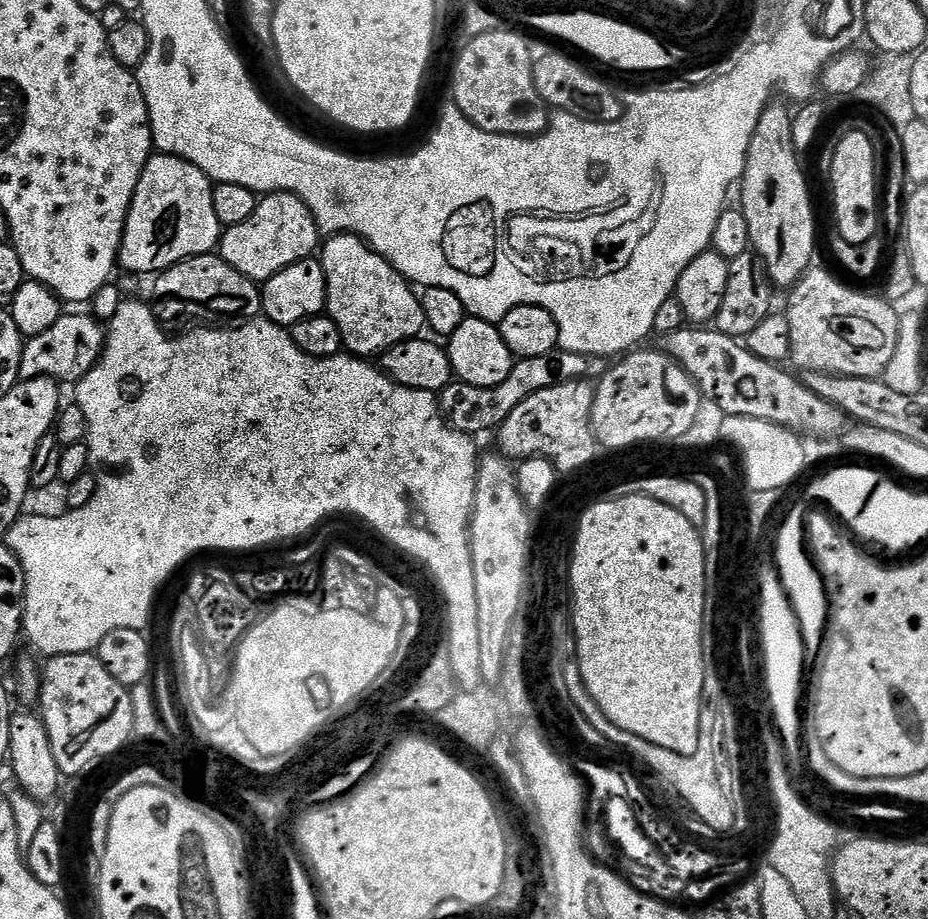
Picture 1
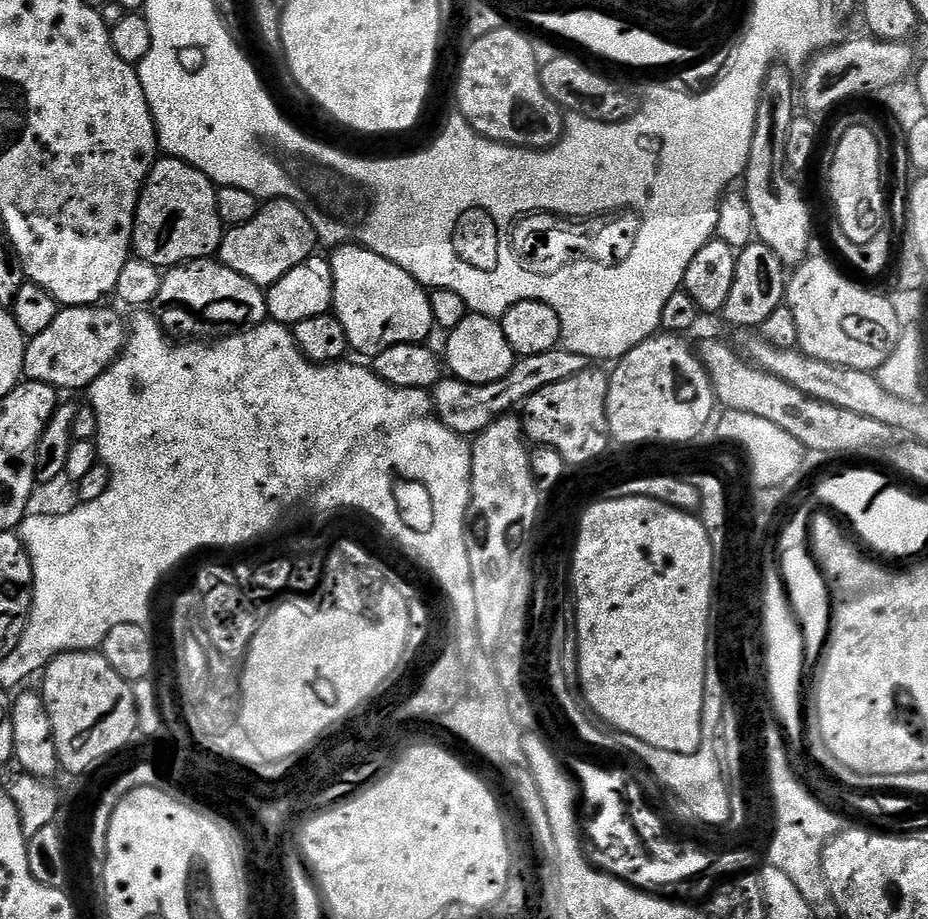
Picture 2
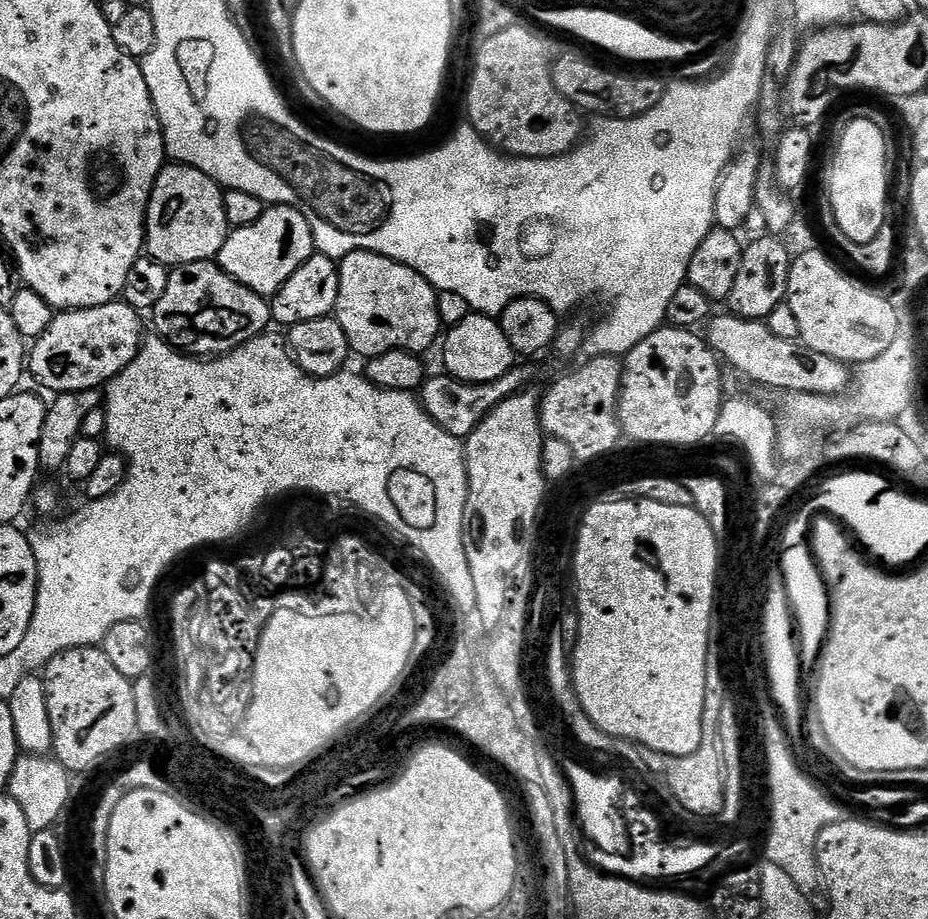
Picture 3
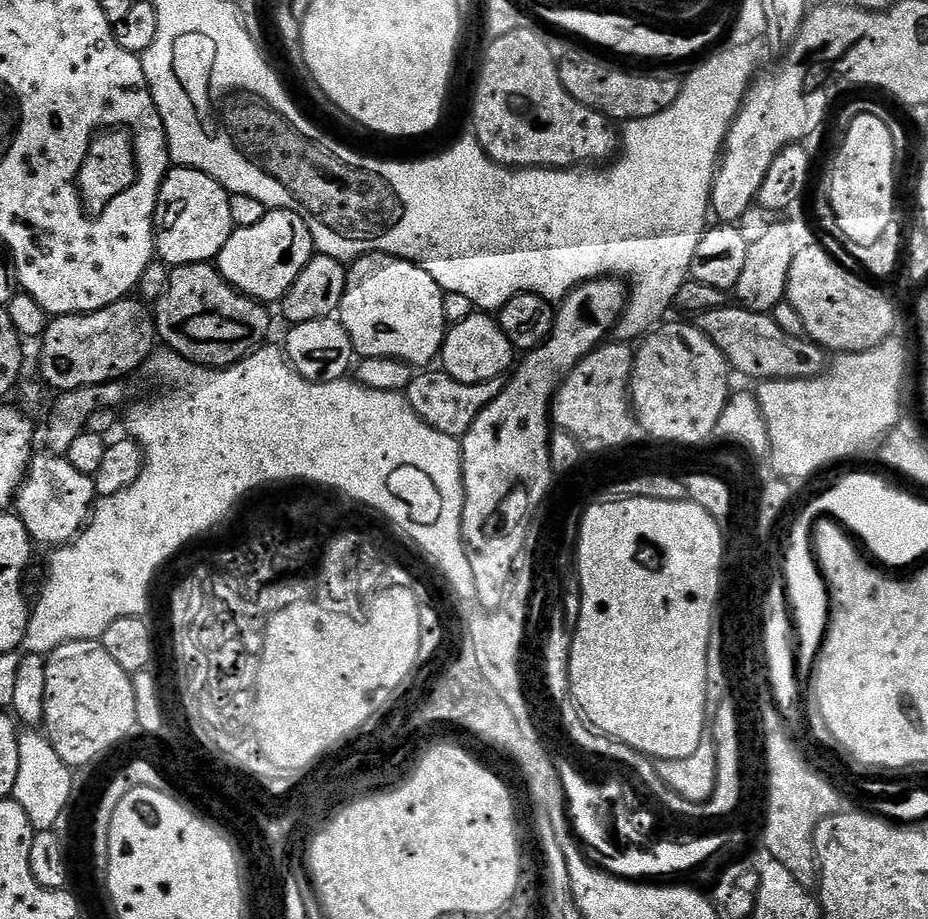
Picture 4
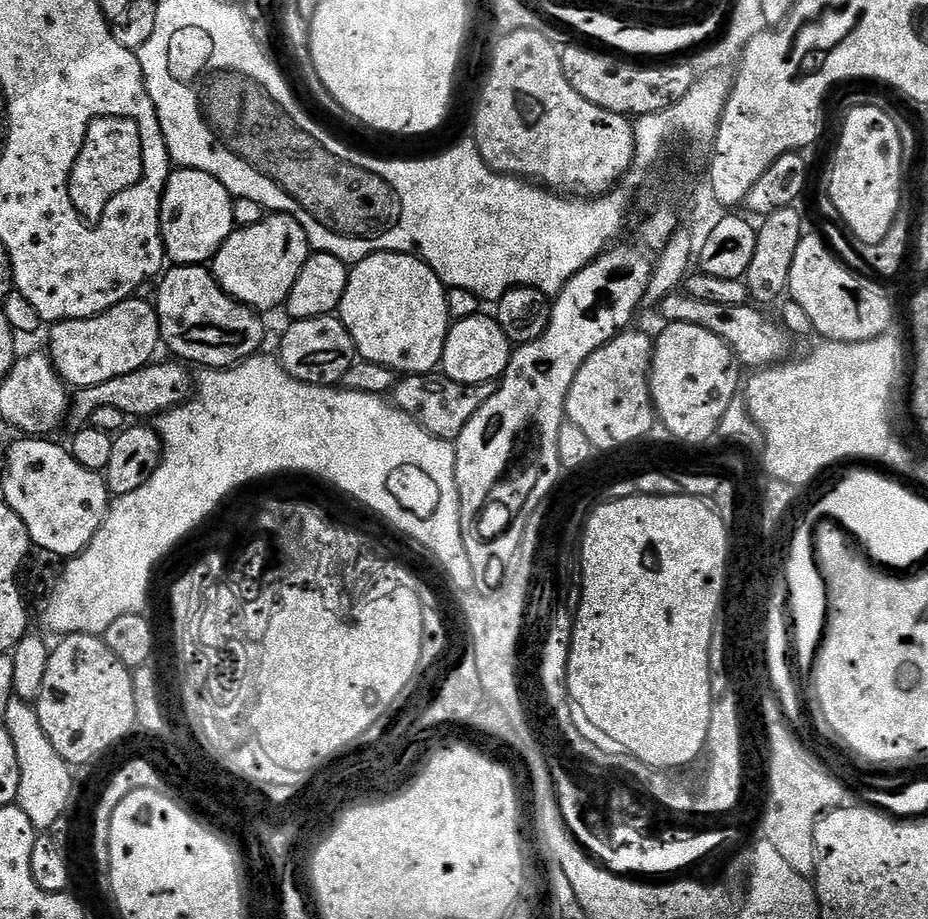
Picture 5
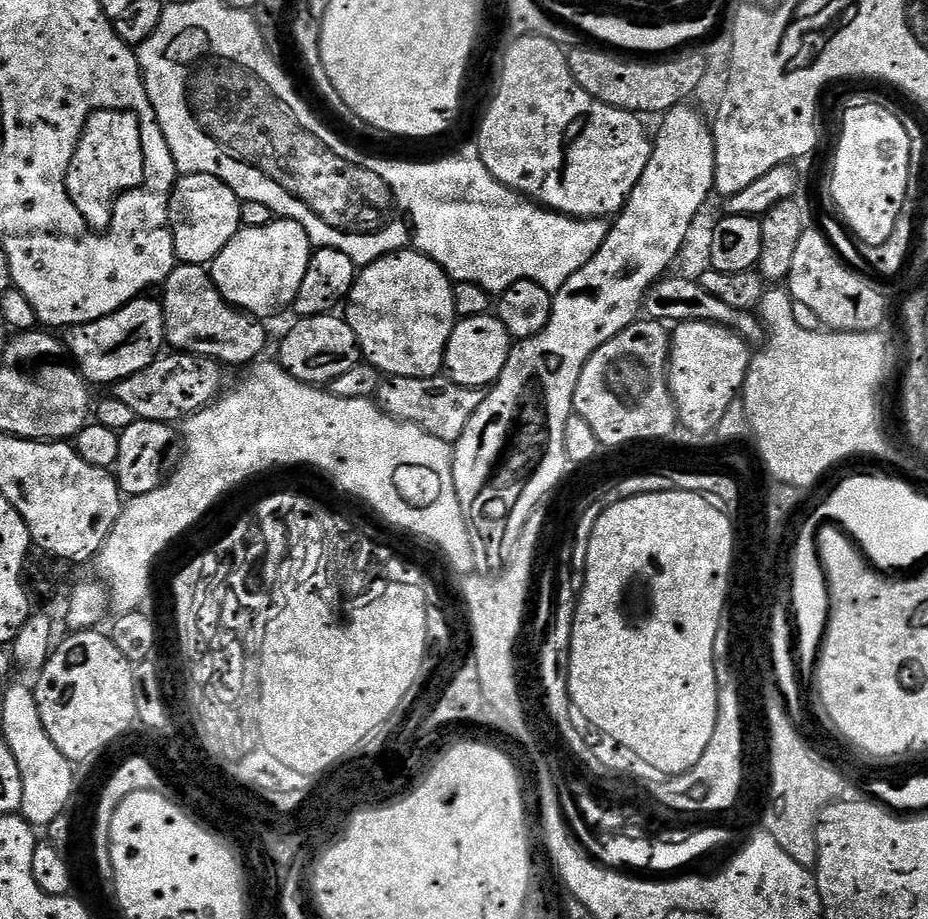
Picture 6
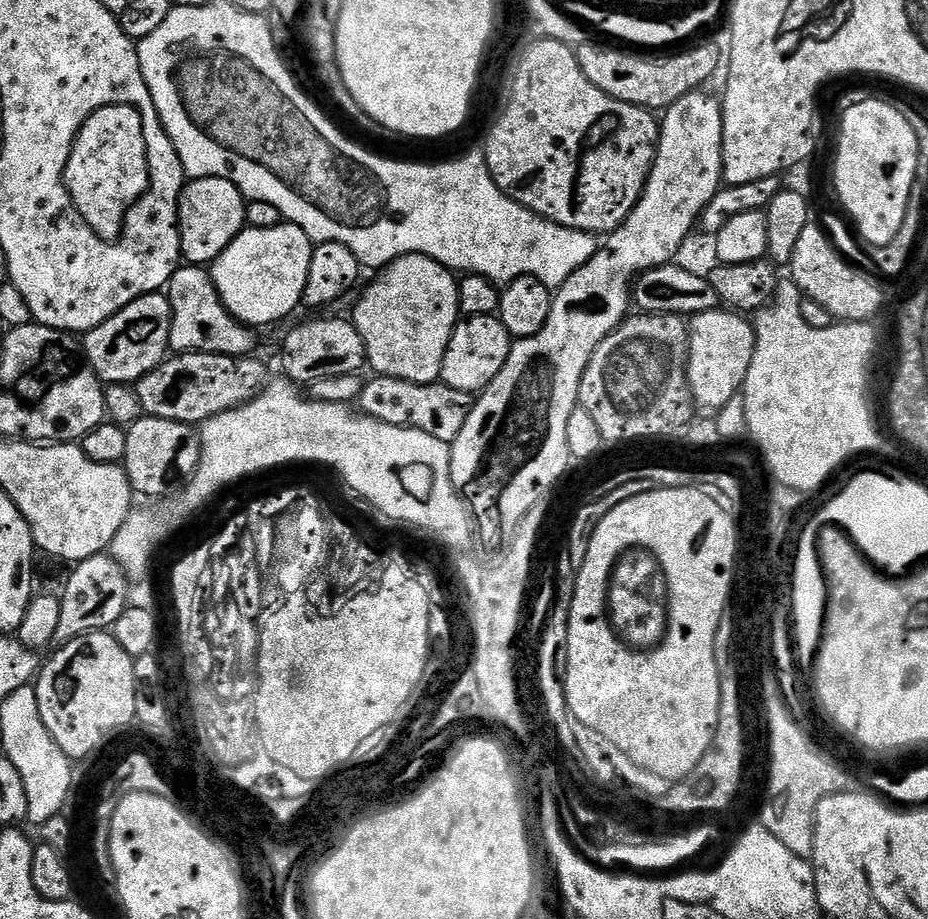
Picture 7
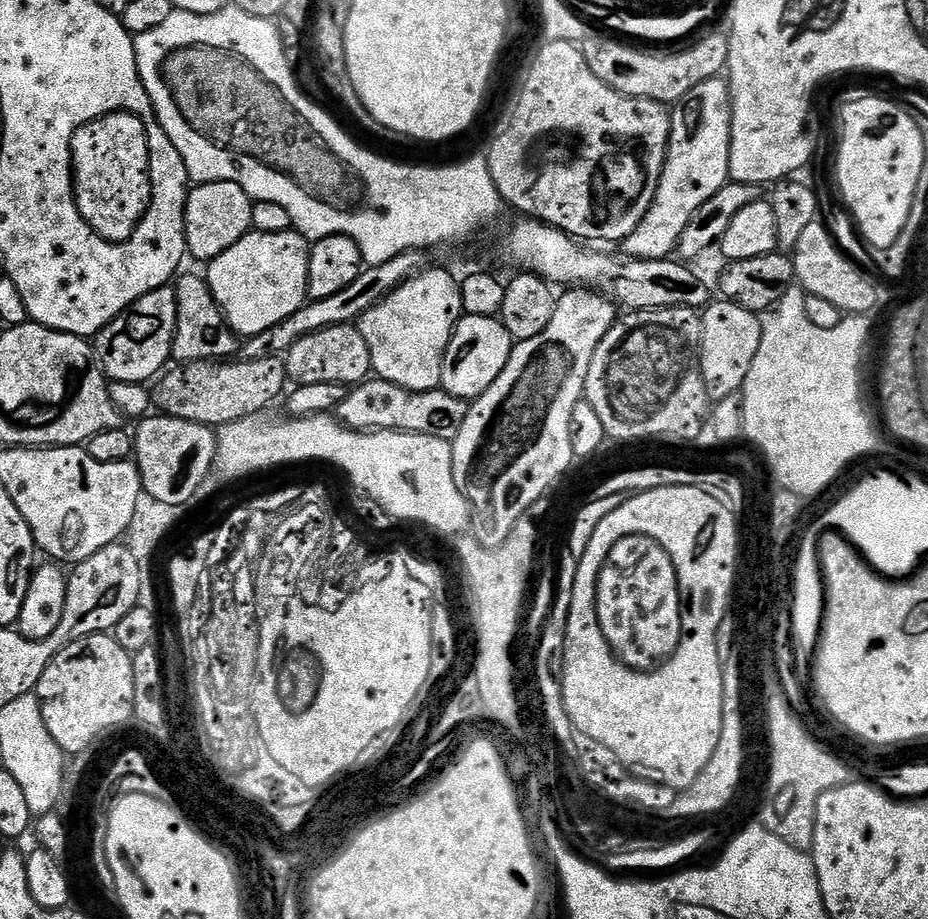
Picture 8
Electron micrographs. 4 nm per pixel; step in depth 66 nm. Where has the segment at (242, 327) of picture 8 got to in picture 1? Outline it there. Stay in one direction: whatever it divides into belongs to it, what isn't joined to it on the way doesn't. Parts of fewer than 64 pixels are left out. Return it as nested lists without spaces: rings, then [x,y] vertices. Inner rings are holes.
[[[270,192],[257,203],[254,214],[250,214],[246,222],[223,229],[218,254],[234,266],[234,270],[246,274],[246,278],[263,282],[278,274],[278,270],[286,270],[286,266],[294,266],[294,262],[309,259],[321,240],[322,233],[314,214],[310,214],[302,198],[289,192]]]

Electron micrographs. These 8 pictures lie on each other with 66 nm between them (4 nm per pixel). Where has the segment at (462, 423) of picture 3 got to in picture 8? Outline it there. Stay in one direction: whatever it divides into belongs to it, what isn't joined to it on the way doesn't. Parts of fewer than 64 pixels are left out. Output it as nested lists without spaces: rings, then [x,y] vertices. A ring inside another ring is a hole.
[[[369,378],[348,391],[346,398],[342,398],[336,407],[334,416],[344,427],[353,428],[356,432],[409,432],[451,442],[458,430],[462,430],[469,407],[469,401],[454,398],[441,387],[419,392],[406,390],[394,382]]]

